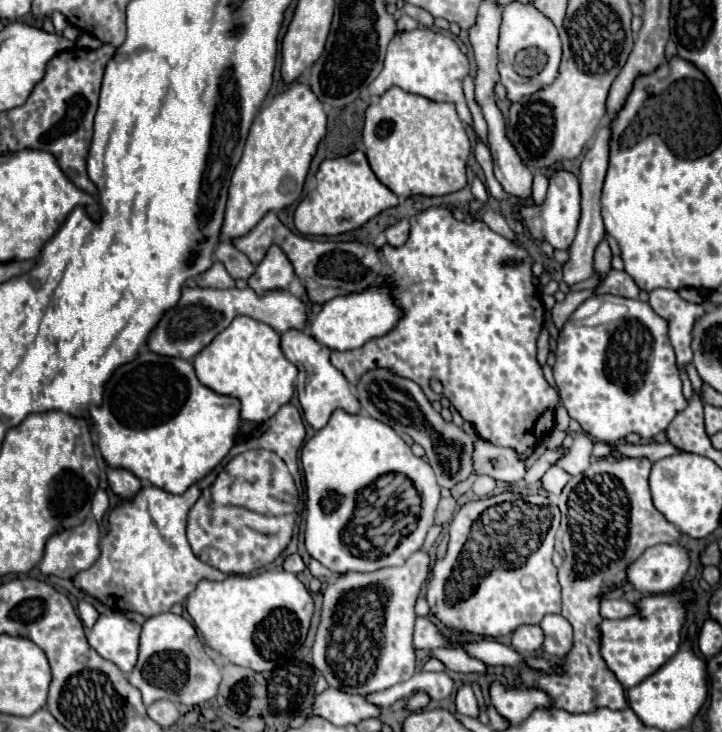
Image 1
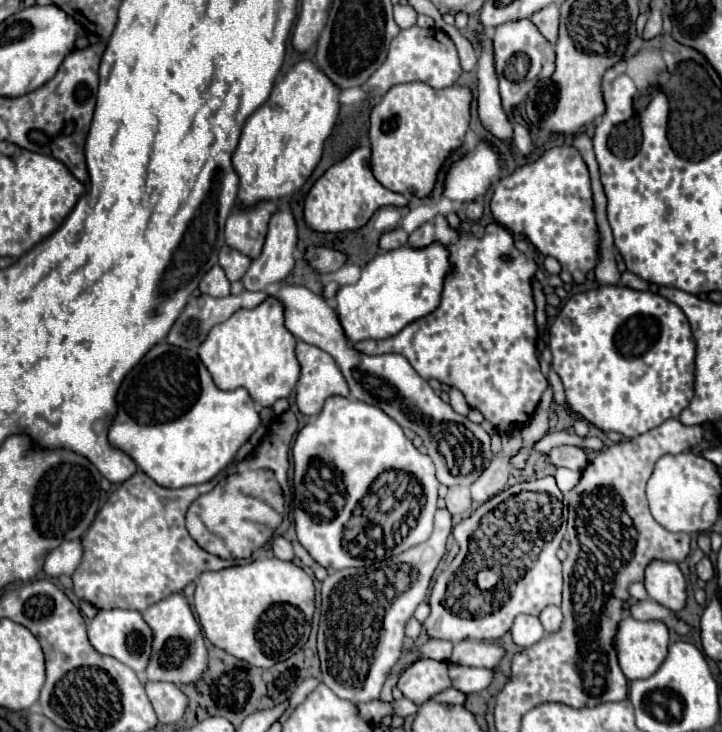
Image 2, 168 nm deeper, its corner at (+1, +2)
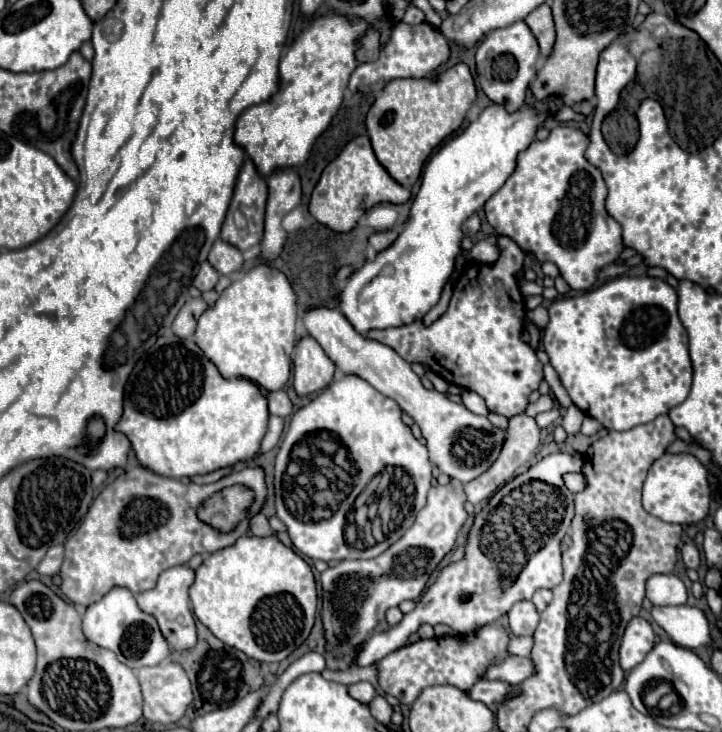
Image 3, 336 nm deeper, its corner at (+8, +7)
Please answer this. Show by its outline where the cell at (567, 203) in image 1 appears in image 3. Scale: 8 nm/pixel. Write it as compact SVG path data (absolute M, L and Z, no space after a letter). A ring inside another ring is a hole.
M554 127L544 141L534 141L524 153L518 155L518 165L512 177L486 201L486 219L498 235L510 237L520 249L532 251L538 261L552 261L562 279L574 291L588 291L598 281L602 267L614 263L624 251L622 227L604 209L606 185L602 173L586 161L584 151L588 135L578 127Z

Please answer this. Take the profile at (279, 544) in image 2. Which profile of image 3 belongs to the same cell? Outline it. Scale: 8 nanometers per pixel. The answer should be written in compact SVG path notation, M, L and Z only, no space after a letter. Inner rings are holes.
M256 513L250 517L250 531L258 537L266 537L266 535L274 535L274 531L268 525L268 519L264 513Z

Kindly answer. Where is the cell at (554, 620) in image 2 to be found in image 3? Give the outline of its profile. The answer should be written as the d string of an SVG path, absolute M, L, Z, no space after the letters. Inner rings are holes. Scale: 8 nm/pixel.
M540 589L536 591L536 595L532 597L532 603L536 605L538 611L544 611L544 607L552 601L552 591L550 589Z

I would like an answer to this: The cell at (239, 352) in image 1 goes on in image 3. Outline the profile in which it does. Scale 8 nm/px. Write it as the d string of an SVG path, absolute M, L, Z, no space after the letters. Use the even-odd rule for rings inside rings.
M266 263L252 267L240 279L232 281L218 297L214 305L210 305L198 319L198 329L194 333L196 345L204 351L204 355L218 367L222 377L246 377L260 385L266 391L278 391L286 385L290 377L292 351L296 341L296 321L298 321L298 303L292 285L286 275Z

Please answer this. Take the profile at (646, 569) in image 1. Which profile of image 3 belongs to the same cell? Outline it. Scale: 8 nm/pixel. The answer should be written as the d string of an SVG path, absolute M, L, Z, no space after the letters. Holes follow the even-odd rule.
M652 575L646 583L646 597L652 605L684 605L686 587L676 575Z

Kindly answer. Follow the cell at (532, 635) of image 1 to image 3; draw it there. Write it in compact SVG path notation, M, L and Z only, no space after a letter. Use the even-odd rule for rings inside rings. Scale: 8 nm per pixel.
M532 601L516 603L510 609L508 617L510 617L510 631L514 635L532 635L538 627L538 621L540 621L540 613L536 611Z

